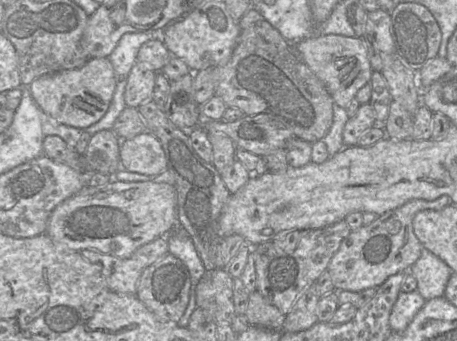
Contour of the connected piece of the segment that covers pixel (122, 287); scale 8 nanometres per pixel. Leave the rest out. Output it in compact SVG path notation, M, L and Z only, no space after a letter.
M167 236L155 239L126 258L117 258L101 252L84 249L81 255L89 262L100 265L107 286L114 292L134 295L145 268L169 253Z

